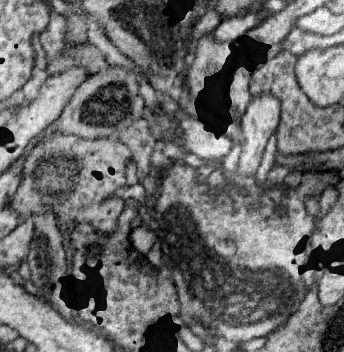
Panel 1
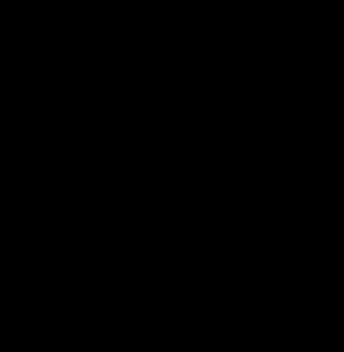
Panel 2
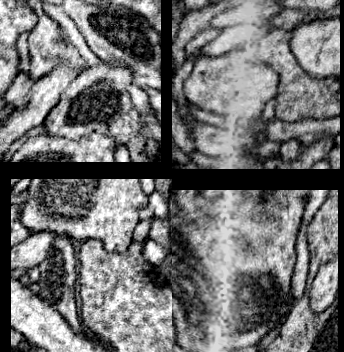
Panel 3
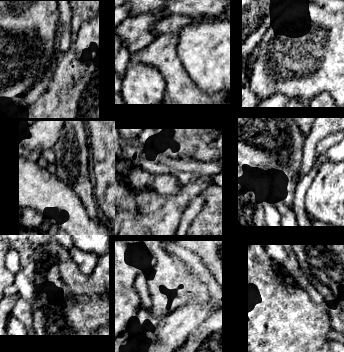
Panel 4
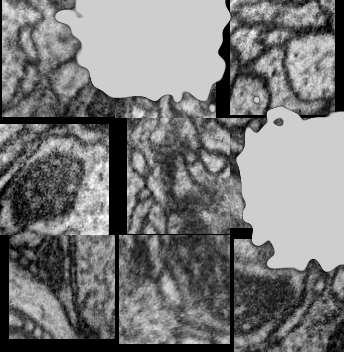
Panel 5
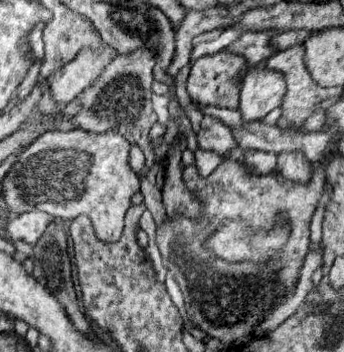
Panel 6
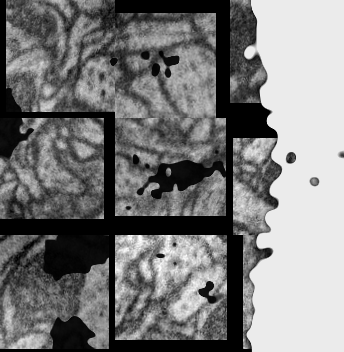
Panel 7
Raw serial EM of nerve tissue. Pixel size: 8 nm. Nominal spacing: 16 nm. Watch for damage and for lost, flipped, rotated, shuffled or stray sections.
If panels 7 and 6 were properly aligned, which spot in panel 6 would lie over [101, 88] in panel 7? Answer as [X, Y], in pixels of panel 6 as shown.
[215, 85]

